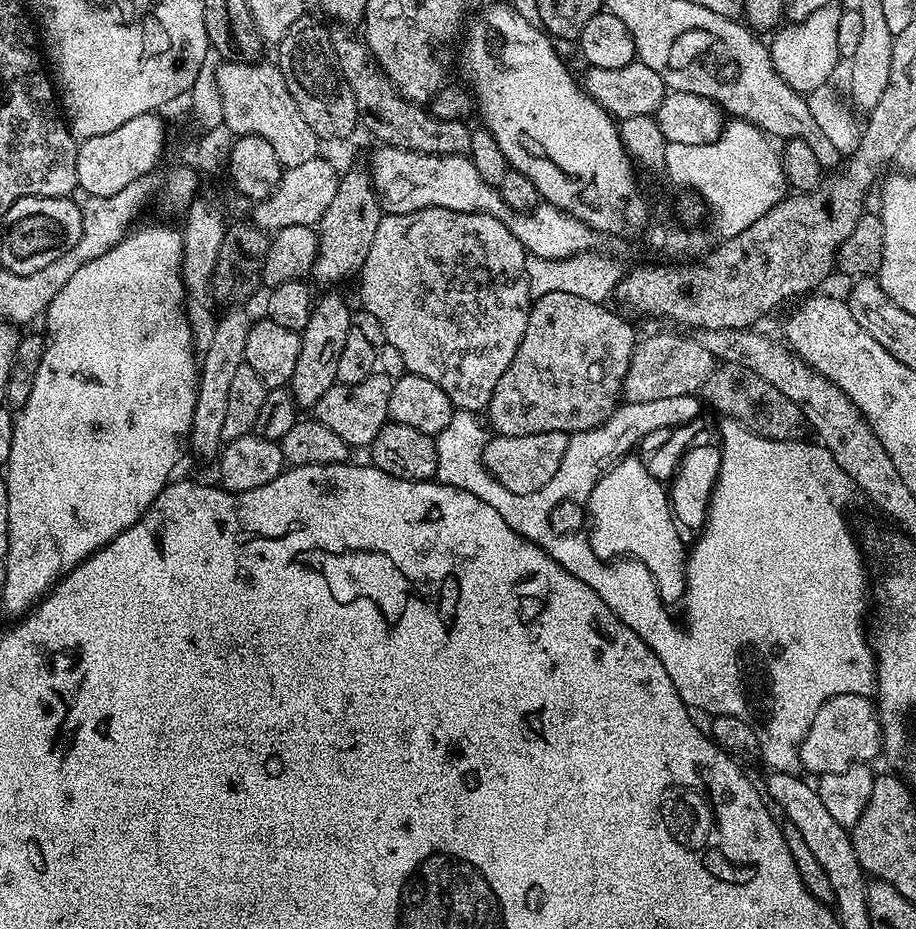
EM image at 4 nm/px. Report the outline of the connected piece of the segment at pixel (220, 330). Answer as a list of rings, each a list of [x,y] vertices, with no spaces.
[[[240,306],[233,307],[228,313],[221,315],[216,322],[214,339],[210,341],[210,350],[202,353],[199,361],[200,384],[196,387],[196,405],[192,415],[192,429],[187,443],[200,456],[219,457],[222,447],[222,426],[226,422],[226,406],[230,399],[230,385],[238,366],[245,364],[244,351],[246,338],[254,323],[253,317],[244,313]]]

